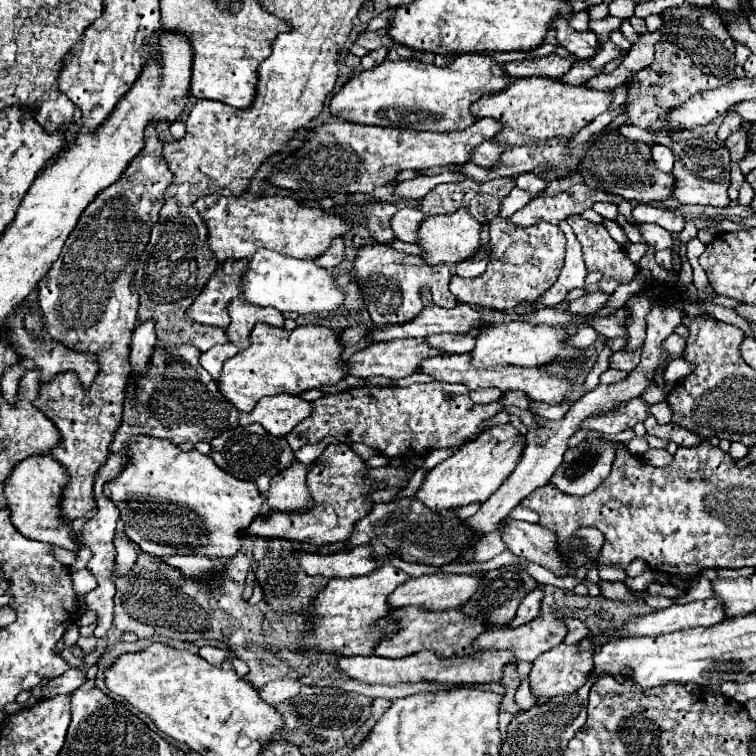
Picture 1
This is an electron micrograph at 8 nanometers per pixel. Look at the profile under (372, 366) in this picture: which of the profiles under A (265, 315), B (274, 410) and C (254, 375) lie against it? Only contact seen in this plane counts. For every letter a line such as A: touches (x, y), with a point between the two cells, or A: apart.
A: apart
B: apart
C: touches (346, 367)

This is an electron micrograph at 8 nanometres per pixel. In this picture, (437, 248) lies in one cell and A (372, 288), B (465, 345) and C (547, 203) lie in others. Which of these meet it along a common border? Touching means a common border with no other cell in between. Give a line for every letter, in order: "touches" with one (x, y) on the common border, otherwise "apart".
A: touches (431, 265)
B: apart
C: apart

